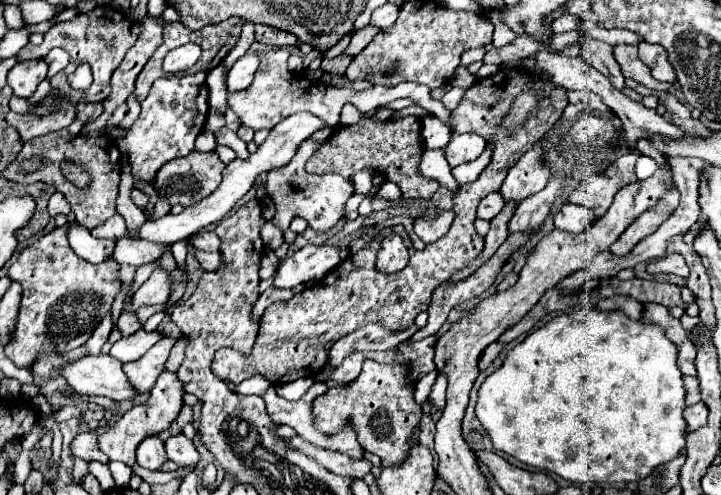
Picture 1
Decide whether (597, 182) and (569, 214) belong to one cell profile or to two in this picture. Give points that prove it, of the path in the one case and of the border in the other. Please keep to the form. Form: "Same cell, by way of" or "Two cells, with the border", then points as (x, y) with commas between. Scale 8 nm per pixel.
Two cells, with the border (567, 202), (580, 204), (584, 207), (587, 207), (588, 209), (590, 209), (590, 211), (592, 211), (592, 213), (594, 213), (594, 215), (597, 218)

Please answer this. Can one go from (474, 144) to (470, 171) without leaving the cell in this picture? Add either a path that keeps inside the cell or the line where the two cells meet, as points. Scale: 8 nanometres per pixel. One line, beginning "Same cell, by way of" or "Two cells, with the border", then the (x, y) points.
Two cells, with the border (451, 168), (455, 168), (459, 165), (470, 163), (478, 159), (478, 157), (480, 157), (484, 152), (488, 141)

